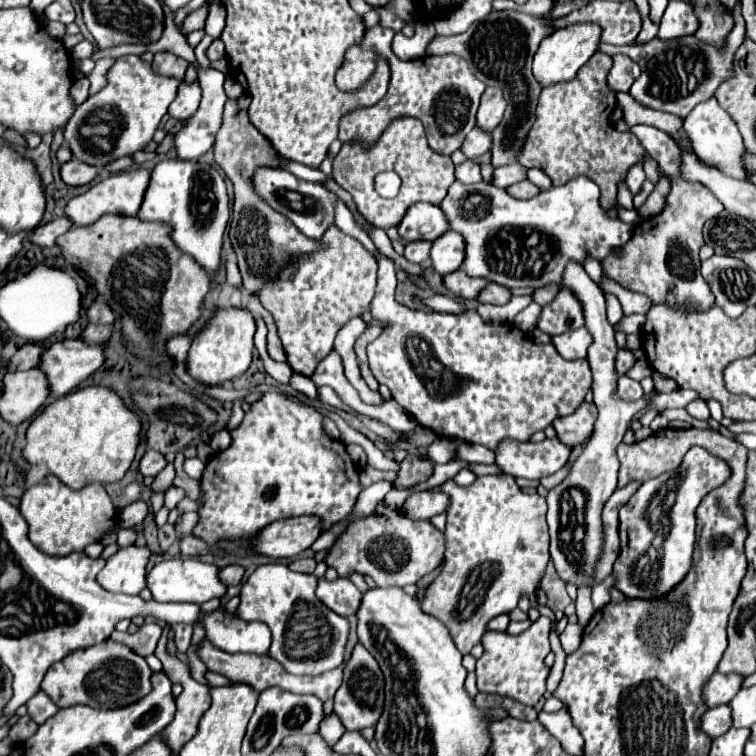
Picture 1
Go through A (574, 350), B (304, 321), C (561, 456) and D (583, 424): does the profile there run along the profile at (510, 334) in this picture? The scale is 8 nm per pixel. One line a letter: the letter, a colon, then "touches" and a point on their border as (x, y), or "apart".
A: touches (564, 357)
B: touches (375, 287)
C: touches (510, 439)
D: touches (568, 414)

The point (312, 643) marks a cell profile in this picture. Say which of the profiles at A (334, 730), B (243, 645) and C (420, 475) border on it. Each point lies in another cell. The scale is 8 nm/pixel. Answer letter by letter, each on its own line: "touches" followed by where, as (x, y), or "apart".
A: apart
B: touches (260, 621)
C: apart

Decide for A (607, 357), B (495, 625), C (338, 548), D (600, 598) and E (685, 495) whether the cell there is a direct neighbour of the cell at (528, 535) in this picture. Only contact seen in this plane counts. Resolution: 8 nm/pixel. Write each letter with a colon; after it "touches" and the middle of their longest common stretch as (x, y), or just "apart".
A: touches (547, 527)
B: touches (492, 618)
C: touches (445, 546)
D: apart
E: apart

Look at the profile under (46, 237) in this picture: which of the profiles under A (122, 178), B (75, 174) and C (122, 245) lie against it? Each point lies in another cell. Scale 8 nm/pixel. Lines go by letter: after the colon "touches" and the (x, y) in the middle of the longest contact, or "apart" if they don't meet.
A: touches (69, 218)
B: apart
C: touches (64, 233)

